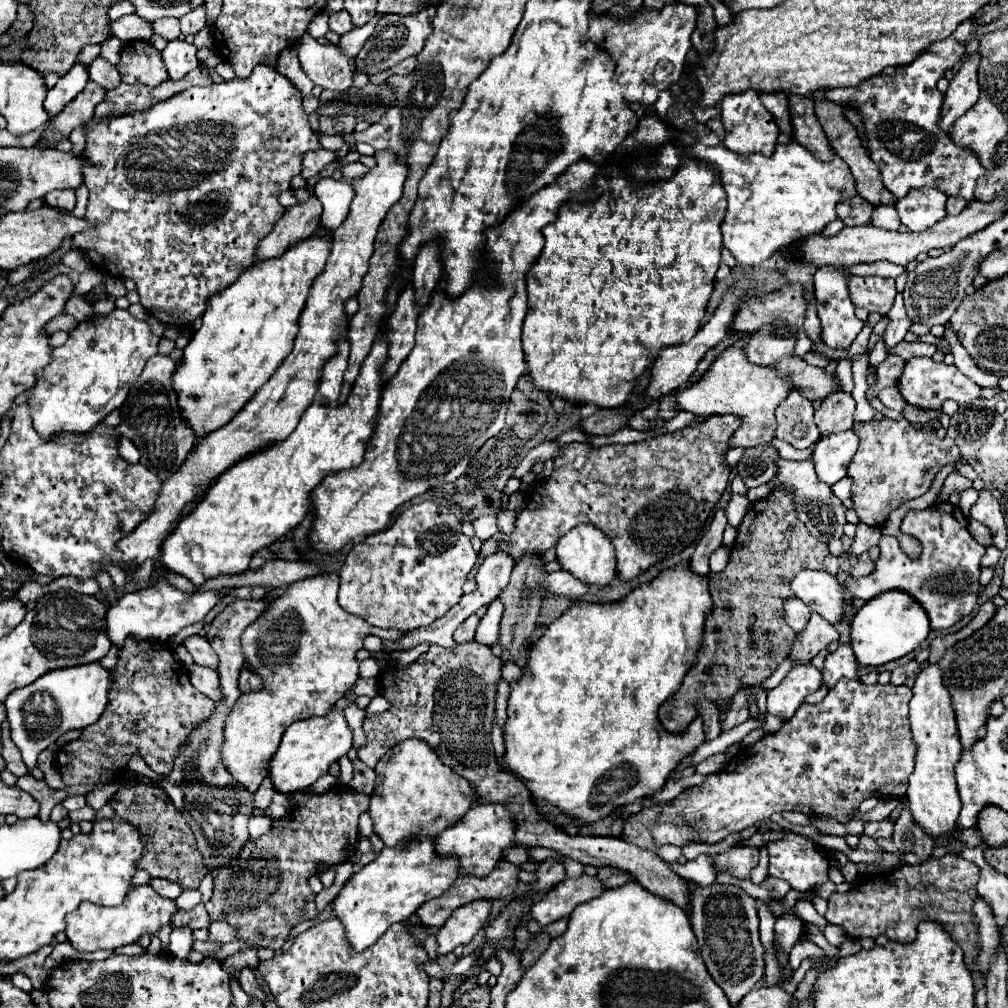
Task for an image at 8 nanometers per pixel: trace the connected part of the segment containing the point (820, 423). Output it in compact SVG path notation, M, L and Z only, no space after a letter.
M833 392L822 401L822 406L814 412L814 424L820 434L832 434L852 428L856 402L851 393Z

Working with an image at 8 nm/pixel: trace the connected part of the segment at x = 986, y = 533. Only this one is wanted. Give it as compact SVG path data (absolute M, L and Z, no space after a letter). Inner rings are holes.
M968 518L968 530L972 532L972 538L982 542L984 546L992 546L992 536L990 536L990 530L984 526L984 524L978 524L976 520L970 520Z

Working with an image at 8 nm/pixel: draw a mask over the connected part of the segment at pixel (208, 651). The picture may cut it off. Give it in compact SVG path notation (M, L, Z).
M190 636L184 646L188 648L188 652L192 654L194 662L198 666L206 666L206 668L212 668L212 670L218 670L218 656L216 652L210 648L208 640L202 638L202 636Z

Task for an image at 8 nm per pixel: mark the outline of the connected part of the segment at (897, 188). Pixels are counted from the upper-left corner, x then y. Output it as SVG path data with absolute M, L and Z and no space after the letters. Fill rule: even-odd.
M952 36L935 42L928 50L912 64L896 68L890 76L878 74L860 82L856 88L828 90L828 100L832 100L832 94L844 94L844 100L838 104L854 104L860 110L872 152L870 158L878 164L882 182L892 196L902 198L910 188L932 186L948 196L958 194L970 202L974 198L976 180L986 174L986 170L970 150L958 148L950 136L936 126L944 100L936 82L964 56L966 50L964 44L956 42Z

